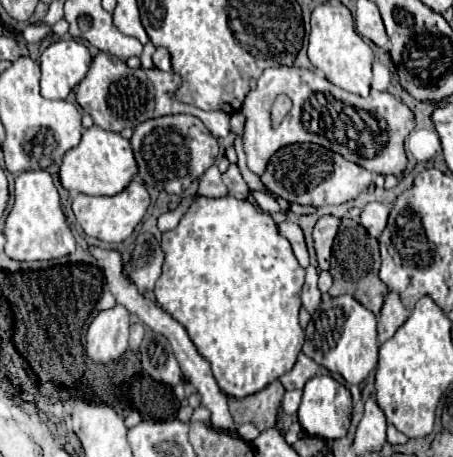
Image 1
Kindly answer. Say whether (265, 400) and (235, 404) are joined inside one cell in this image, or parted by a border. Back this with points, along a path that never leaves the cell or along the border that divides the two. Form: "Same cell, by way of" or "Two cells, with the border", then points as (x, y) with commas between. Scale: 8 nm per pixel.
Same cell, by way of (250, 403)

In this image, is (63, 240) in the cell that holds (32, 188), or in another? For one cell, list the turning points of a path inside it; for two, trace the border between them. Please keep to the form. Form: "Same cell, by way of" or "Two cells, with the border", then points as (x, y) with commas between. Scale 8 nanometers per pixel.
Same cell, by way of (50, 216)

